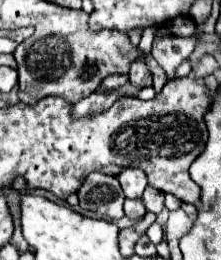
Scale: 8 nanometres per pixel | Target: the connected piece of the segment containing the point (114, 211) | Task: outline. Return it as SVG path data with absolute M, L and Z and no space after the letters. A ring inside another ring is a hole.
M91 172L77 194L79 194L79 206L85 210L95 210L109 220L123 216L125 196L115 176Z

